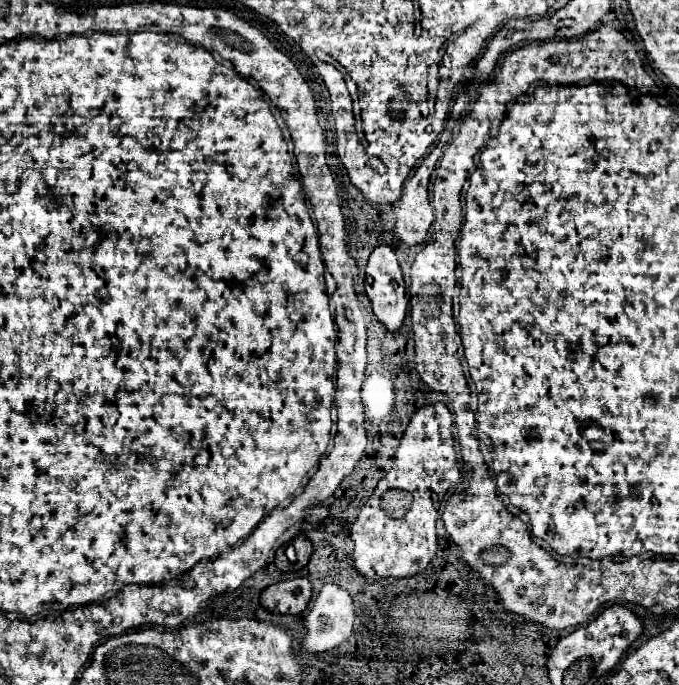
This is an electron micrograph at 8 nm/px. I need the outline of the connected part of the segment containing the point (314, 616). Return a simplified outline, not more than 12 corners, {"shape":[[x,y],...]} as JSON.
{"shape":[[327,583],[303,625],[303,647],[319,653],[353,633],[349,591]]}

